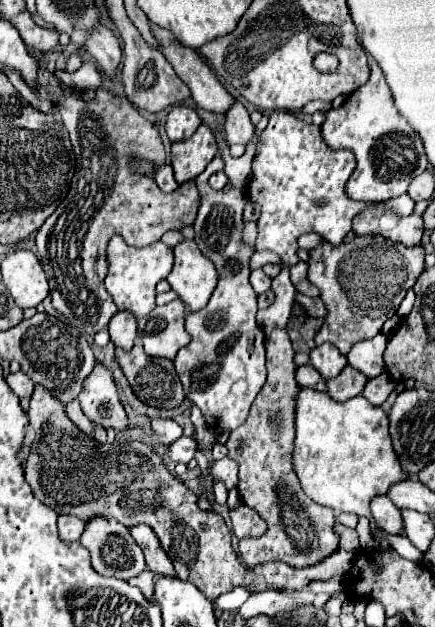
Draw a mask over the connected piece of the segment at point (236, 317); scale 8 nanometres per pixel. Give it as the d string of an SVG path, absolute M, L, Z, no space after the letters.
M218 151L202 175L196 177L200 191L200 209L194 221L196 237L200 251L208 257L218 269L218 285L208 305L186 317L186 331L192 335L192 341L182 347L174 359L176 373L184 385L186 397L198 405L204 413L208 425L214 431L234 431L240 427L246 417L252 401L256 399L260 387L266 379L266 351L264 351L264 333L256 323L256 293L250 285L250 257L254 247L242 241L244 219L242 211L246 205L244 189L226 189L214 191L208 185L208 177L224 169L222 153Z

